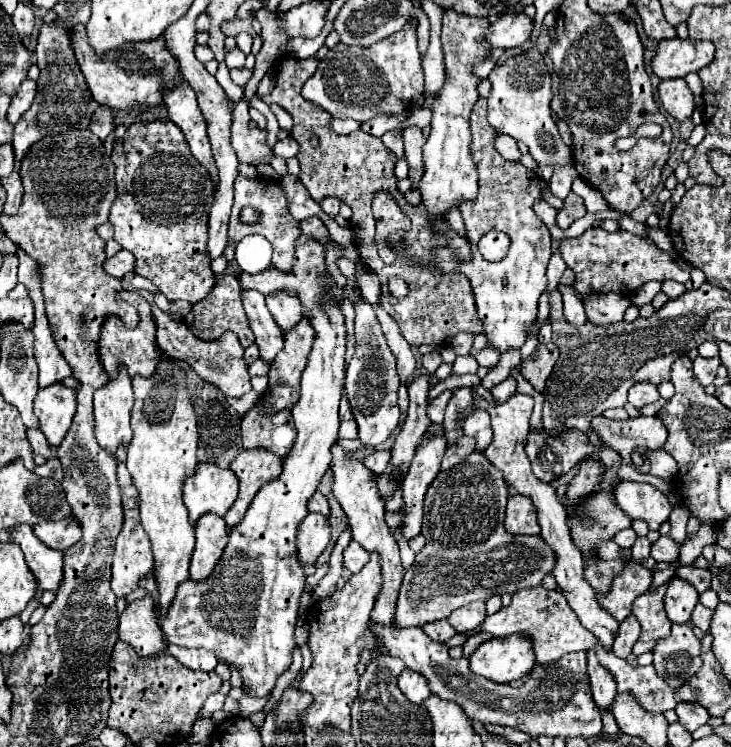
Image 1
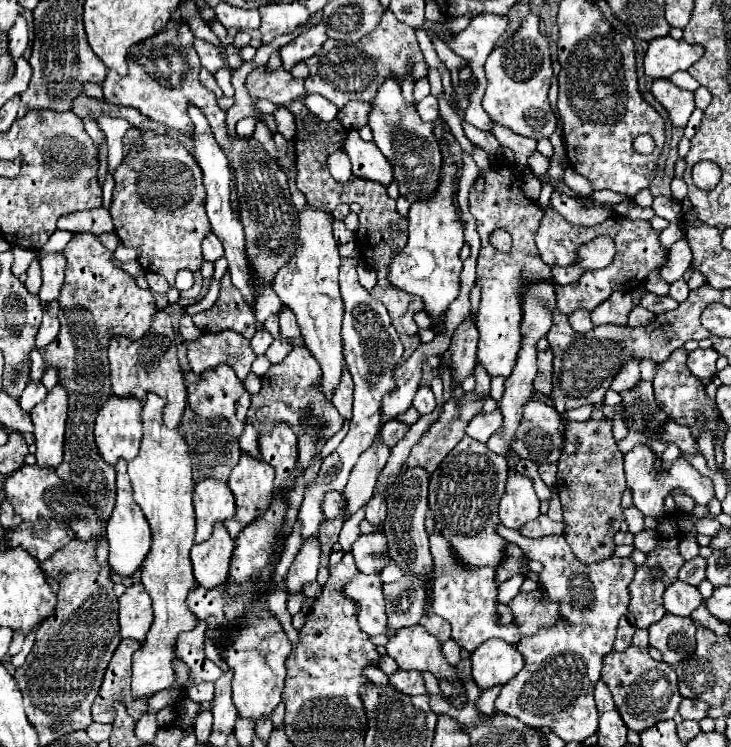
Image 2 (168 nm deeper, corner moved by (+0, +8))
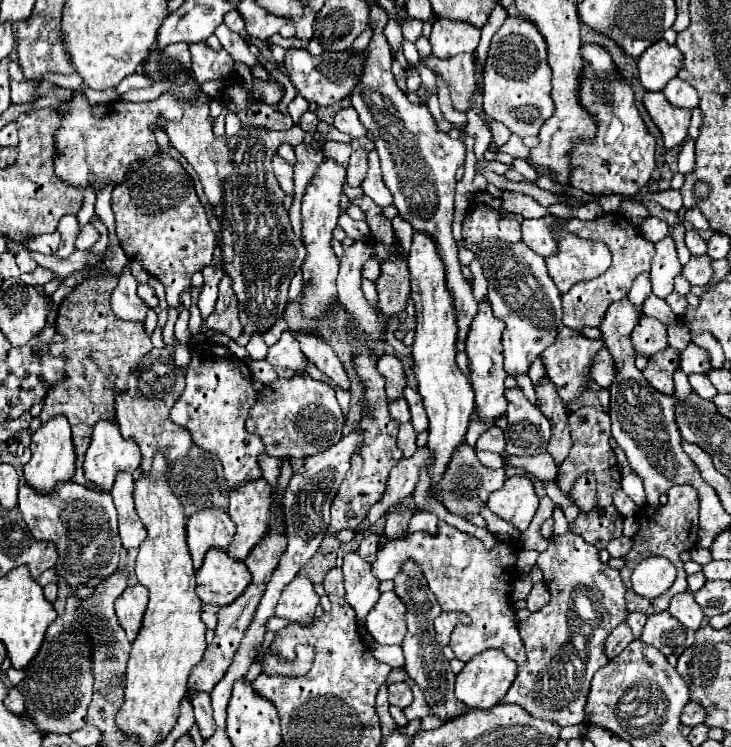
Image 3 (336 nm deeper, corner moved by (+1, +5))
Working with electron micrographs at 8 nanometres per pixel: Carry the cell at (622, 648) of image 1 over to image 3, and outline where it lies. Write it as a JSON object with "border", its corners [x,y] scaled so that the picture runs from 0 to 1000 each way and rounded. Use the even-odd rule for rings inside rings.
{"border":[[[854,831],[854,834],[848,834],[848,837],[832,850],[832,855],[829,855],[829,877],[832,877],[834,882],[840,882],[843,877],[848,877],[848,874],[854,871],[854,866],[856,866],[862,858],[867,858],[865,842],[862,842],[862,837]]]}

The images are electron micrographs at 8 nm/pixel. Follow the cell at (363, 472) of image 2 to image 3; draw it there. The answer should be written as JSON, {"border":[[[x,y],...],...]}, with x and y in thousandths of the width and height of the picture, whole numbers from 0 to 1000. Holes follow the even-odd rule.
{"border":[[[523,475],[517,481],[517,499],[528,507],[531,539],[544,537],[550,531],[553,521],[558,518],[558,505],[555,505],[555,497],[553,497],[547,481],[542,481],[539,475]]]}

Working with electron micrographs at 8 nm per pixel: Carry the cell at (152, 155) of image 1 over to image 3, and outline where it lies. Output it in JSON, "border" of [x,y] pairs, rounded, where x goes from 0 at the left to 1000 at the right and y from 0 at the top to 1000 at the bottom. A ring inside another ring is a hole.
{"border":[[[230,205],[211,207],[156,250],[153,282],[170,339],[175,347],[192,349],[227,384],[227,403],[233,411],[241,411],[249,392],[263,387],[260,371],[290,349],[295,331],[295,309],[287,304],[263,237]]]}

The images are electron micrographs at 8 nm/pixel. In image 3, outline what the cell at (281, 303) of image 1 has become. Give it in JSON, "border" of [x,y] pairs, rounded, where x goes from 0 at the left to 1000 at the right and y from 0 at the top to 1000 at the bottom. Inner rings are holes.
{"border":[[[389,443],[383,456],[367,467],[364,483],[378,494],[383,505],[399,505],[402,499],[416,499],[419,478],[410,470],[410,459],[399,443]]]}

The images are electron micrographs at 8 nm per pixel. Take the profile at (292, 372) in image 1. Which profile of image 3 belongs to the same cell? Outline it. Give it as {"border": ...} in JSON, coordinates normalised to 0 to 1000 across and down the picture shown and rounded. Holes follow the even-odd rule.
{"border":[[[405,499],[397,507],[380,505],[361,515],[337,561],[337,577],[353,582],[364,598],[364,606],[380,614],[424,612],[438,606],[440,601],[465,590],[468,569],[471,558],[457,521],[443,510],[421,505],[419,499]]]}

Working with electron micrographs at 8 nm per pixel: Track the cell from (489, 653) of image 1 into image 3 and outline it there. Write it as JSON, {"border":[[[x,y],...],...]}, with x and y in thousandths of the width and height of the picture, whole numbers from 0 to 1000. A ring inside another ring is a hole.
{"border":[[[665,869],[654,880],[646,880],[624,906],[624,933],[637,941],[643,949],[670,949],[676,946],[689,928],[695,928],[700,912],[706,909],[709,890],[692,880],[687,869]]]}

